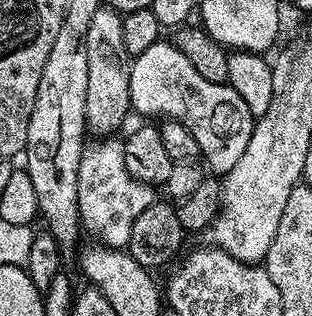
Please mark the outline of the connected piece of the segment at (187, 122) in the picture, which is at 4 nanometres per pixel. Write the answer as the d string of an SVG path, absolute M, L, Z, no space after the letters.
M171 41L150 44L146 52L132 58L130 100L135 113L161 114L161 119L185 126L194 136L207 169L216 176L228 174L250 144L254 119L246 100L234 92L232 85L206 80Z

